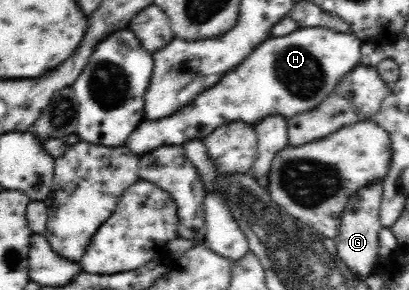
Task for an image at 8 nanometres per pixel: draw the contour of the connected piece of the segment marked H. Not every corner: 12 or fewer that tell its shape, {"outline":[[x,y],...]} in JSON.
{"outline":[[318,25],[268,38],[180,111],[143,121],[141,155],[233,121],[314,109],[362,42]]}

